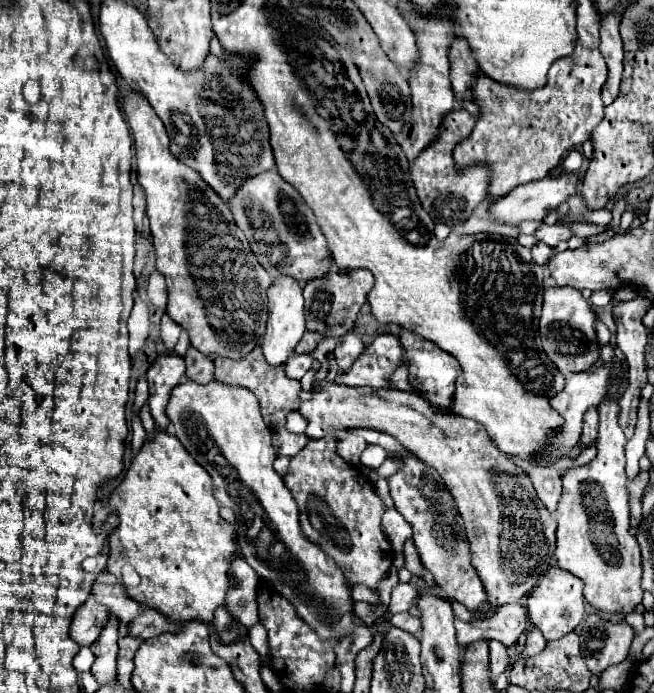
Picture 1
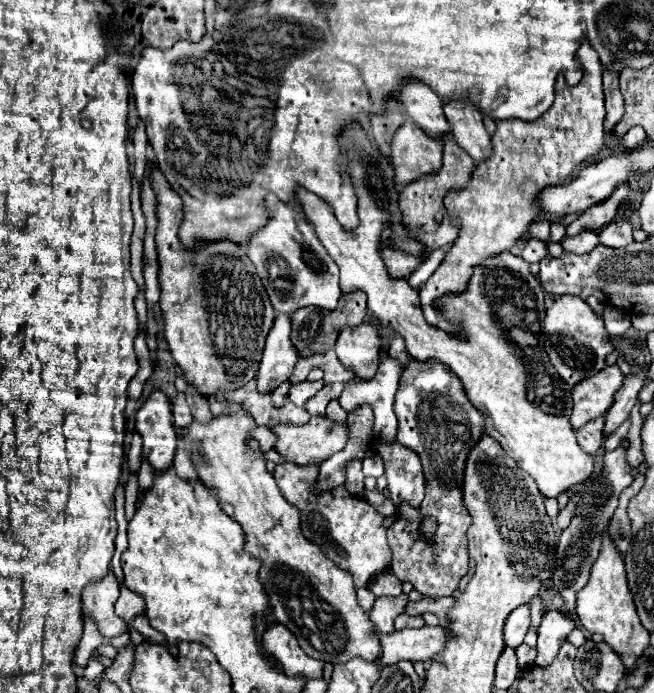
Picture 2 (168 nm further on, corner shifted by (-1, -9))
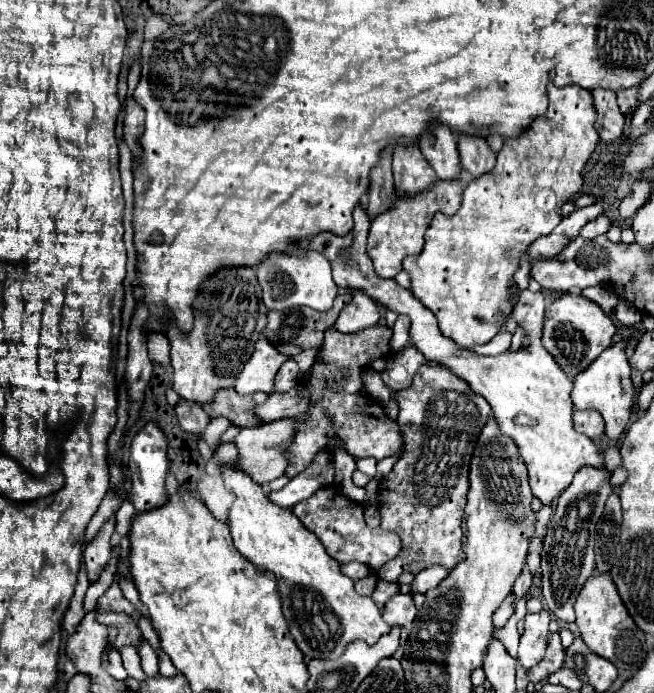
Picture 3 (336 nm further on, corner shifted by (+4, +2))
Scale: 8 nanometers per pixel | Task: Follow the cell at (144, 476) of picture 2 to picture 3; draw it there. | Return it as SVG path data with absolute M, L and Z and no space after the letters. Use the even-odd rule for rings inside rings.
M125 500L123 502L123 506L117 510L117 514L115 514L115 518L117 518L117 526L115 526L115 532L113 532L113 536L111 536L111 550L115 550L117 546L119 546L119 542L121 542L121 538L125 538L127 536L127 532L129 532L129 528L131 528L131 518L135 516L135 508L133 508L133 504L129 502L129 500Z

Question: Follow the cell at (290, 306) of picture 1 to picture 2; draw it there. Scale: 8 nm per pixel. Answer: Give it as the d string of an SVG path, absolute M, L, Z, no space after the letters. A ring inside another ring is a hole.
M278 313L266 337L264 355L260 361L260 369L256 373L260 391L274 391L282 381L290 379L294 365L300 357L290 339L290 333L292 333L290 315Z

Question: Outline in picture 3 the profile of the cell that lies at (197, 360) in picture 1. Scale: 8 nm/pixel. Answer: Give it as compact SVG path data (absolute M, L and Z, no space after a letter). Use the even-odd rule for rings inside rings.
M181 400L175 408L175 414L177 414L181 430L201 440L201 434L205 432L205 426L209 424L209 416L201 408L201 404L187 404L185 400Z

